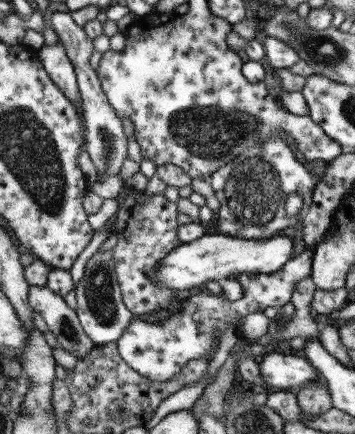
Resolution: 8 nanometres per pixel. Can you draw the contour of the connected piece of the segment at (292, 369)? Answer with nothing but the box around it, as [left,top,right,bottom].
[258,352,320,391]

